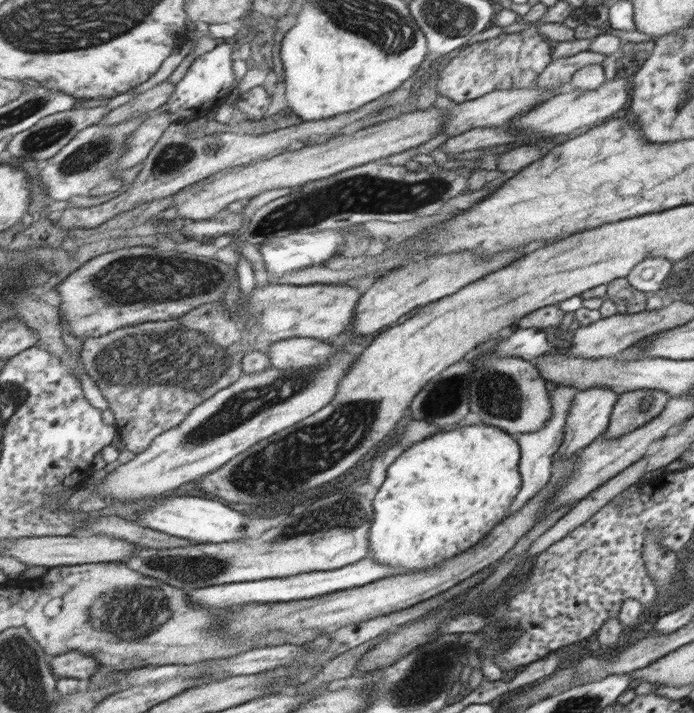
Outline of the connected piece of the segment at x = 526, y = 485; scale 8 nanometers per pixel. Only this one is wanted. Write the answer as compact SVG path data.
M556 385L556 388L549 394L549 403L551 403L551 416L549 416L549 420L545 421L545 424L536 431L514 436L517 439L518 447L521 451L521 456L518 460L518 470L521 472L522 487L512 501L504 518L510 516L512 512L518 511L531 497L534 497L539 490L542 490L547 482L549 482L549 478L551 478L552 455L563 440L563 431L566 423L565 417L567 417L567 411L569 411L569 407L571 407L571 401L574 399L574 394L578 391L578 388L573 386Z

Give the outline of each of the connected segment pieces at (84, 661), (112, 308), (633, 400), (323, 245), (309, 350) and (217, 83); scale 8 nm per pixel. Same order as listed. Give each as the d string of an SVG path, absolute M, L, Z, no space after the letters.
M72 650L67 654L54 657L50 663L57 679L77 678L82 683L88 681L101 666L96 658L85 656L78 650Z
M149 246L123 248L92 258L83 268L78 268L58 284L60 318L68 322L70 332L79 336L79 339L97 338L142 322L171 320L205 303L221 303L227 284L235 279L236 272L213 256L196 257L189 252L159 252L157 248Z
M641 389L619 393L603 437L619 438L655 419L669 400L662 390Z
M362 223L343 226L342 228L328 228L327 230L315 230L312 232L295 232L284 237L274 238L262 242L257 246L267 274L270 278L284 278L291 275L293 270L303 270L304 266L321 264L327 261L335 252L340 250L341 240L345 242L347 236L357 233L360 237L372 240L371 234L362 228Z
M294 337L271 343L264 351L270 367L275 369L311 369L315 364L325 364L338 348L323 344L313 338Z
M217 41L215 47L201 52L191 65L187 68L184 76L175 83L175 92L172 93L169 99L169 109L172 114L177 118L197 118L195 114L205 114L203 106L205 102L213 102L223 98L229 92L229 86L233 84L233 70L231 70L231 49L227 46L227 42Z

